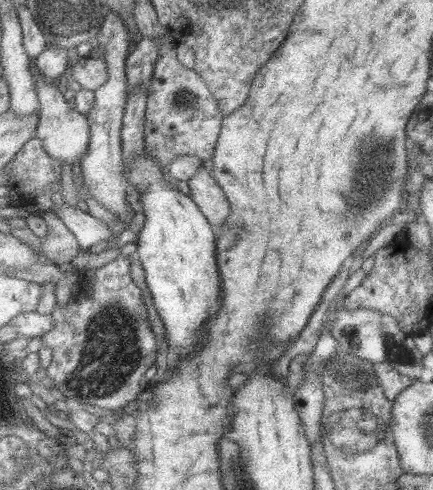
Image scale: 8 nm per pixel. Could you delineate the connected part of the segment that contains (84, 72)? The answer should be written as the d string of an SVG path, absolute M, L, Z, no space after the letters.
M103 56L101 58L83 57L75 61L71 76L87 90L96 91L109 82L110 66Z

